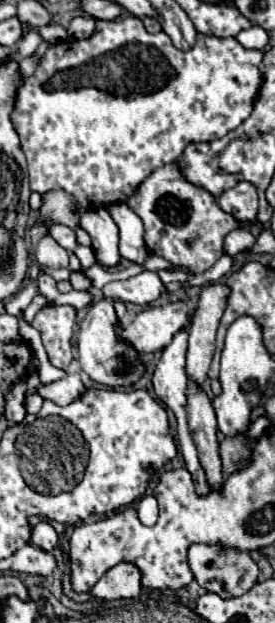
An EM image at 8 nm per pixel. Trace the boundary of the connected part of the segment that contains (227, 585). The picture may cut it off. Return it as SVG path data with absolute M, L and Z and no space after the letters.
M193 544L189 548L189 566L191 566L199 586L203 586L207 592L213 592L221 598L243 596L257 584L257 576L259 576L259 566L251 558L251 554L223 550L223 548L205 546L205 544Z

